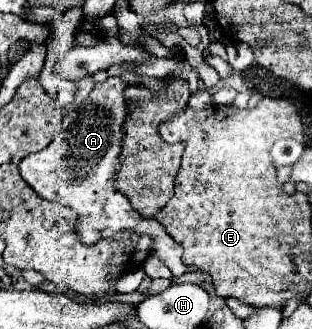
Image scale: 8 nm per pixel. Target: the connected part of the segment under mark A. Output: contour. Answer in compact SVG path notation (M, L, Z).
M108 77L106 81L96 83L86 101L82 101L80 107L66 117L70 119L70 123L76 123L76 129L72 125L66 131L60 131L46 149L24 157L20 163L20 173L22 179L42 199L56 201L78 211L78 235L80 241L84 241L86 245L94 245L96 241L126 229L152 235L152 255L162 259L174 277L180 277L188 271L188 267L182 261L180 243L176 243L158 221L142 221L142 217L132 209L128 197L124 197L114 185L116 173L122 165L118 155L122 149L122 125L126 119L124 89L126 85L124 81L120 81L120 77Z

